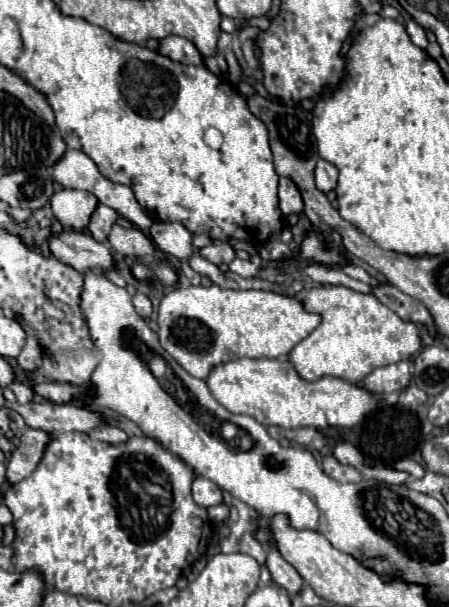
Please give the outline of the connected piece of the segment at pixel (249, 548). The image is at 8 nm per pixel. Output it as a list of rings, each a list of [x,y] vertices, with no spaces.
[[[246,533],[246,535],[244,535],[244,539],[242,539],[242,543],[240,543],[240,551],[242,551],[242,553],[246,553],[246,555],[250,555],[250,557],[254,557],[260,565],[264,565],[264,563],[266,563],[268,547],[266,547],[264,543],[256,541],[254,533]]]

